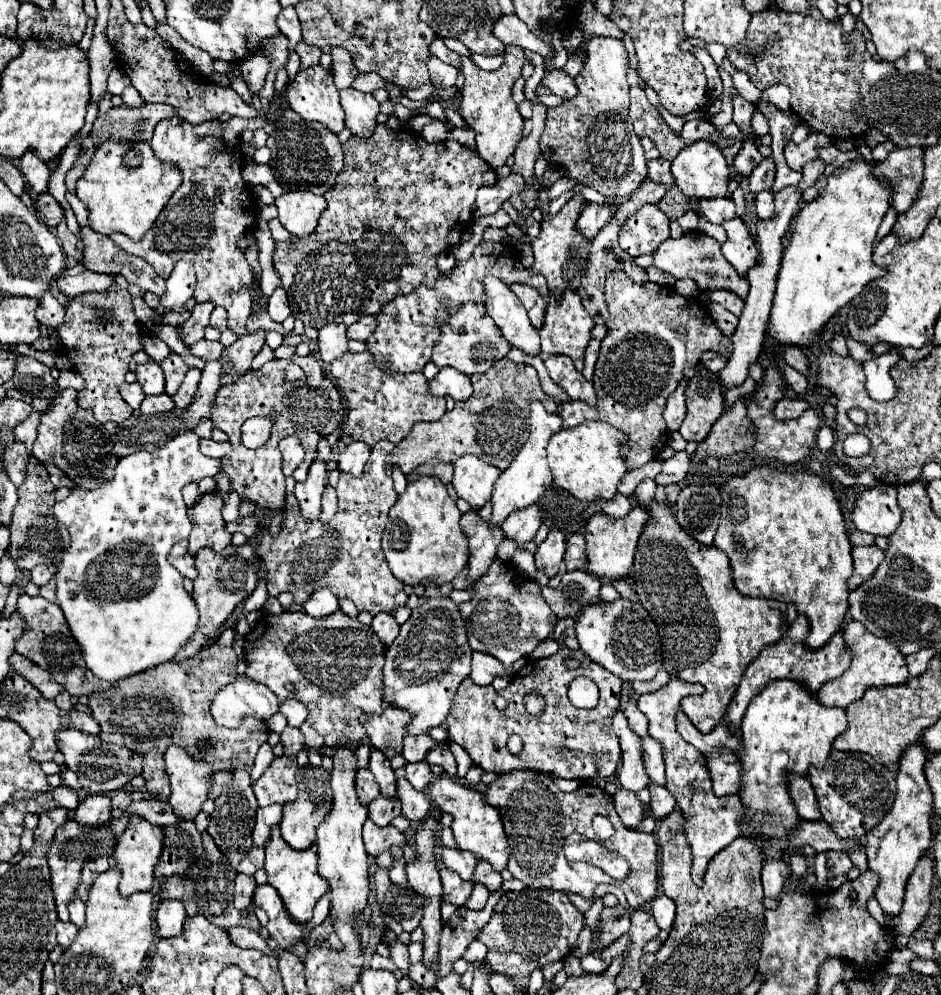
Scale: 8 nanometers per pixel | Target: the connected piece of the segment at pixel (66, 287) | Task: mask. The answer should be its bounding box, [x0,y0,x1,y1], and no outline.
[57,264,115,296]

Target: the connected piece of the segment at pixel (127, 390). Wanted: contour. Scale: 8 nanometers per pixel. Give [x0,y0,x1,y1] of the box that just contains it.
[119,382,145,410]

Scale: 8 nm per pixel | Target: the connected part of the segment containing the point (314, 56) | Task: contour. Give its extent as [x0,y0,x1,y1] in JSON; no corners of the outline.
[295,42,321,70]

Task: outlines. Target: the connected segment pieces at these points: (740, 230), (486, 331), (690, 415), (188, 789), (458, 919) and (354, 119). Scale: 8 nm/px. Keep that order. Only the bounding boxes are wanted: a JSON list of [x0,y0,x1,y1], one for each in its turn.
[[721,218,757,276],[431,304,511,376],[679,370,723,442],[165,746,211,820],[433,892,499,976],[339,88,379,140]]

